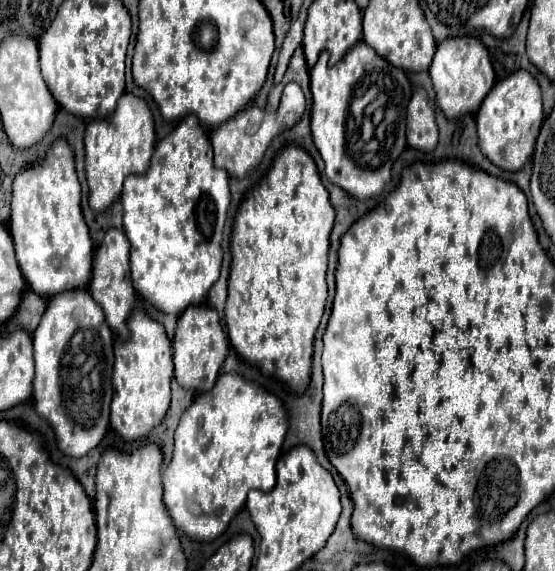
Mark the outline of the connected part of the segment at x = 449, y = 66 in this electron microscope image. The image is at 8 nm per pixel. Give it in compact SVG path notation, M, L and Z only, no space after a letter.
M450 37L442 41L430 65L430 77L436 89L436 105L442 109L446 119L476 115L476 109L480 109L480 103L496 81L488 49L476 37Z

